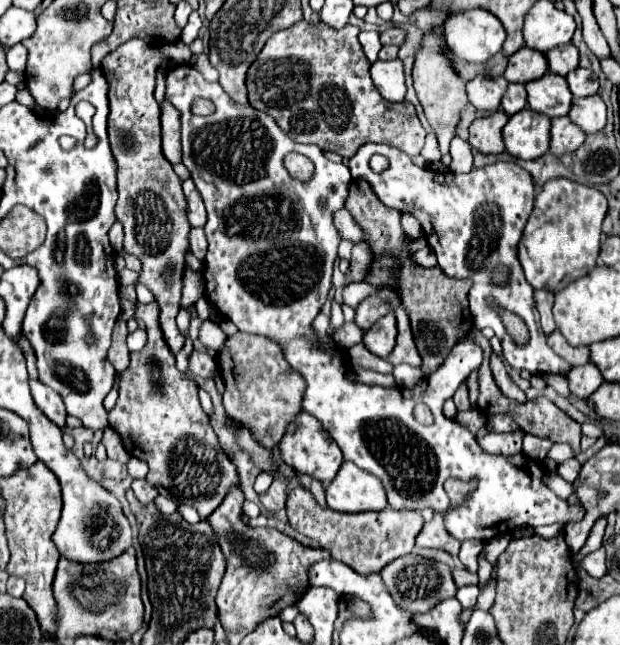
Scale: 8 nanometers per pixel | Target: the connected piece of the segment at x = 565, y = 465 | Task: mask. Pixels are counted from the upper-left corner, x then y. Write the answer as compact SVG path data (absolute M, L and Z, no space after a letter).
M575 458L565 460L565 462L561 462L561 464L557 466L557 474L559 474L563 480L567 480L567 482L573 482L573 480L577 478L579 470L581 470L581 464L579 464Z

